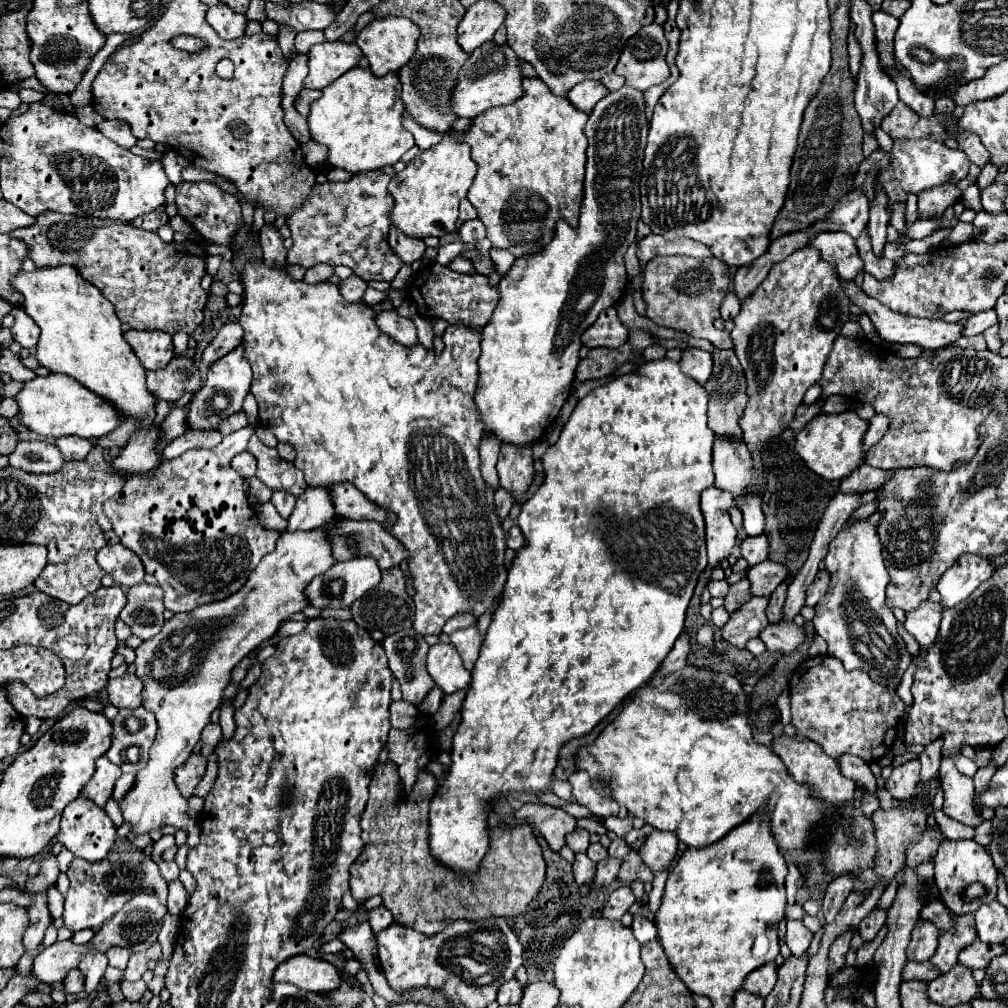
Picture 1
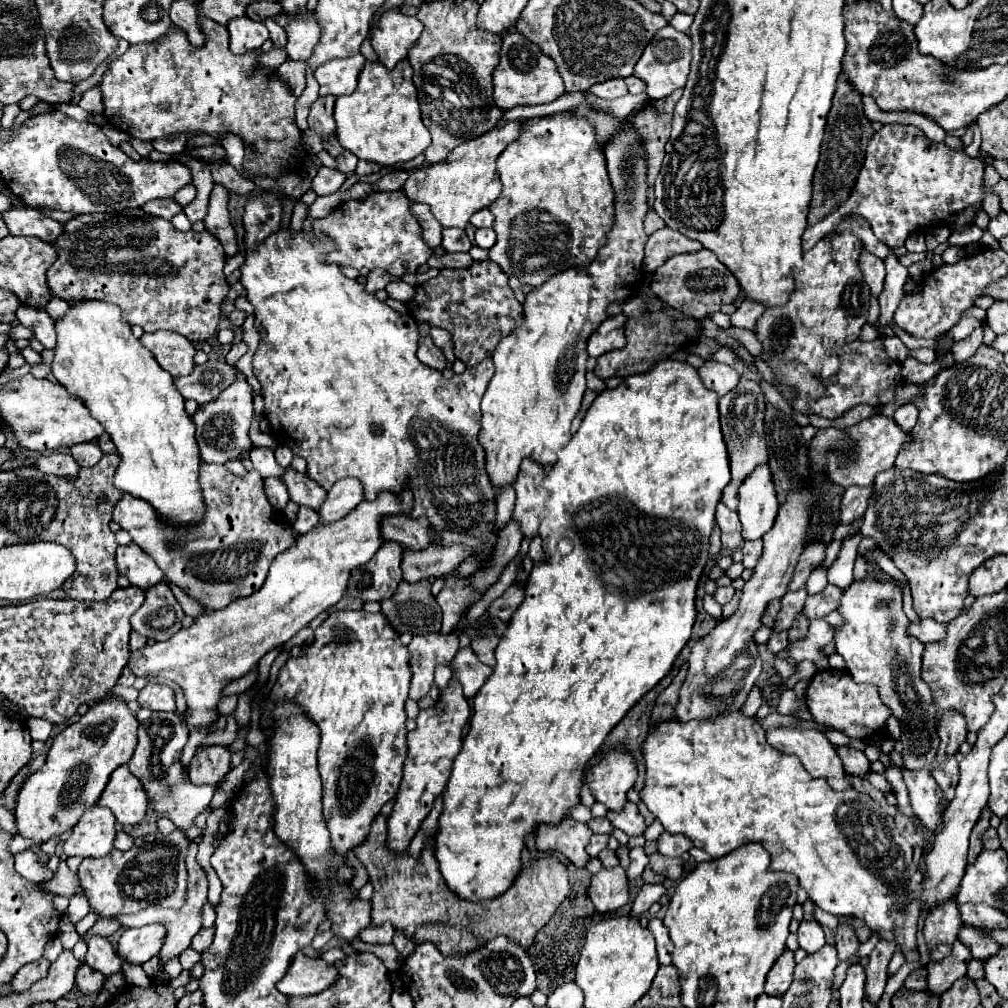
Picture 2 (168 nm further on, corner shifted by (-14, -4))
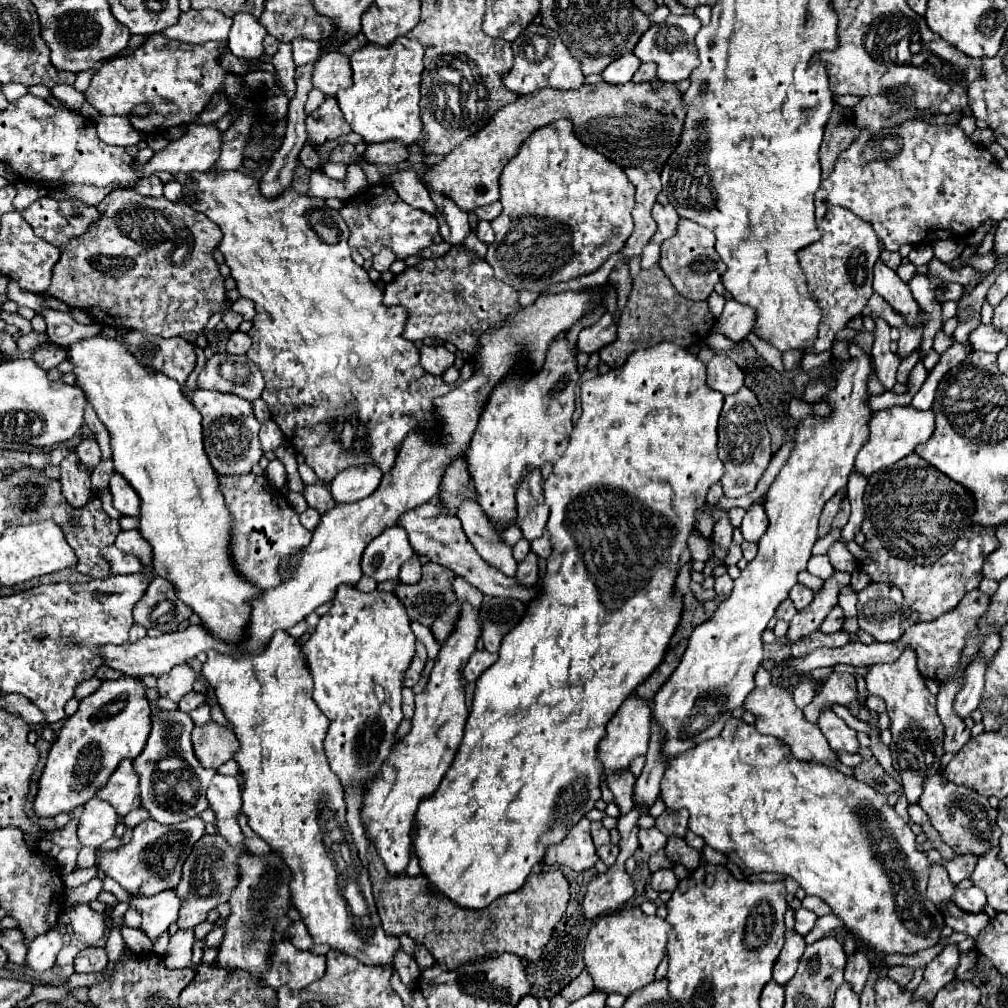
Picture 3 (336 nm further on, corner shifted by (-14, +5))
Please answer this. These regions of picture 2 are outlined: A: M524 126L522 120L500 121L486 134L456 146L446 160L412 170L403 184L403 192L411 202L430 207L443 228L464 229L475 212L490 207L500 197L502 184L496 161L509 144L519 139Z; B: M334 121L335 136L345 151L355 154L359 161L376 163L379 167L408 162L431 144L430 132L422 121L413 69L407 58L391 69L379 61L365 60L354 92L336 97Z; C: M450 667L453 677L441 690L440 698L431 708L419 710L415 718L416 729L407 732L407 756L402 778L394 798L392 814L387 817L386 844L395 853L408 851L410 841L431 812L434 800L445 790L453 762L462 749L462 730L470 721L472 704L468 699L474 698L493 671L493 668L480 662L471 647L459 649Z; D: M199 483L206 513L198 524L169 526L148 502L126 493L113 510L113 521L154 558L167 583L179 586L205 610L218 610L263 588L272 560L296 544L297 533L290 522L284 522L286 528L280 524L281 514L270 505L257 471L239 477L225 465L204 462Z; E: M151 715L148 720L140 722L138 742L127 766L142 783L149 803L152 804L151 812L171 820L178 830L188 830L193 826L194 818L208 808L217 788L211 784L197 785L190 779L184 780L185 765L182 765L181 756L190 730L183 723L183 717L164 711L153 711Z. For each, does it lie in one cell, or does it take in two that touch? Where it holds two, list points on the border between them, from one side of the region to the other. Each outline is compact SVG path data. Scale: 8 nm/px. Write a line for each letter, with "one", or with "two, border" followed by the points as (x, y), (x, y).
A: one
B: one
C: two, border (453, 676), (461, 688), (467, 700)
D: one
E: one

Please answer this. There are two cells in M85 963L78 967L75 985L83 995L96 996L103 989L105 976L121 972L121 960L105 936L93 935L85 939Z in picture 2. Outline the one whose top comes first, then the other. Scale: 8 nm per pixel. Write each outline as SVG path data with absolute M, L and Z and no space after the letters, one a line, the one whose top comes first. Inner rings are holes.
M93 935L85 939L87 952L85 954L85 963L94 971L101 972L103 976L115 975L121 972L121 960L118 959L118 953L111 946L105 936Z
M81 963L76 973L75 985L81 994L94 997L103 989L104 980L101 972L94 971L86 963Z

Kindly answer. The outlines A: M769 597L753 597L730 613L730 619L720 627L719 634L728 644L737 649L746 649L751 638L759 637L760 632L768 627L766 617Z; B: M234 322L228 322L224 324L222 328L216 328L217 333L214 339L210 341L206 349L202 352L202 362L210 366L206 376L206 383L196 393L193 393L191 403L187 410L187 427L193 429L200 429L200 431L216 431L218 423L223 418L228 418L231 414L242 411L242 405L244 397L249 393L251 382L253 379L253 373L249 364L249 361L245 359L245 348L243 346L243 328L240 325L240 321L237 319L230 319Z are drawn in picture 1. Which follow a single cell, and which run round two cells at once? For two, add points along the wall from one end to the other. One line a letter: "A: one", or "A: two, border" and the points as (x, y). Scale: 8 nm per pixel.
A: one
B: two, border (242, 343), (239, 343), (209, 365)

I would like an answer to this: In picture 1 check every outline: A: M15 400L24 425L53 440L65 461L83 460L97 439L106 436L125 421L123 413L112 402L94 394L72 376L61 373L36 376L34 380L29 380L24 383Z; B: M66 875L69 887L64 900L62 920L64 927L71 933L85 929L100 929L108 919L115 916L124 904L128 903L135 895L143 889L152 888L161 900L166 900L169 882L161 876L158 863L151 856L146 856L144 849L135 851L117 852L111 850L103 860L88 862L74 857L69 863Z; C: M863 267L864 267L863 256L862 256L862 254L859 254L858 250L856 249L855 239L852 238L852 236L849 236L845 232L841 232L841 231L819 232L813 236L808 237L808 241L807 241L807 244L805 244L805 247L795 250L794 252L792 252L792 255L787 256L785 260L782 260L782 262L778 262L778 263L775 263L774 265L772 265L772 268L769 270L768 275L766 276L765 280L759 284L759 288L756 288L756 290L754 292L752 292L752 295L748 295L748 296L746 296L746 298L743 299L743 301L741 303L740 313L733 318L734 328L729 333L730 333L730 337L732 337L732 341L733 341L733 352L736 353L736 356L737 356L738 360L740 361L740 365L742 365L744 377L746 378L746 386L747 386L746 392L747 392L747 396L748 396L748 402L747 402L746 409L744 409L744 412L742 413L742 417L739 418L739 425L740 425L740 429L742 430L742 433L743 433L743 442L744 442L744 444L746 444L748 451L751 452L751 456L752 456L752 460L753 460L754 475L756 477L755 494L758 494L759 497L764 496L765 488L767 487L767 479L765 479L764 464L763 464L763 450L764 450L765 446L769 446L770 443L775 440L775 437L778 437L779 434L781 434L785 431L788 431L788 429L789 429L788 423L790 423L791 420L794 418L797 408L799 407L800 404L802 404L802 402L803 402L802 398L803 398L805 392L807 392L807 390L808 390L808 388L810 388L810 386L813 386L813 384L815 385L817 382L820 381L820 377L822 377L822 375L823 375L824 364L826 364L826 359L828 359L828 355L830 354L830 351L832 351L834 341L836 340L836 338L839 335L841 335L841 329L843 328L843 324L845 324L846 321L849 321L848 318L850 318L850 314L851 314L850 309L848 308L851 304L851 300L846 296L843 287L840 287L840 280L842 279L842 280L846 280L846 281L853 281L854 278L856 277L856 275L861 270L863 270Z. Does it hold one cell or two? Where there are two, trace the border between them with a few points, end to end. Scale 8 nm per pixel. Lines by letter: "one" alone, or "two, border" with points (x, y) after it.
A: two, border (53, 440), (62, 435), (79, 435), (82, 438), (95, 442)
B: one
C: two, border (805, 246), (813, 246), (822, 259), (834, 266), (835, 271), (841, 278)

